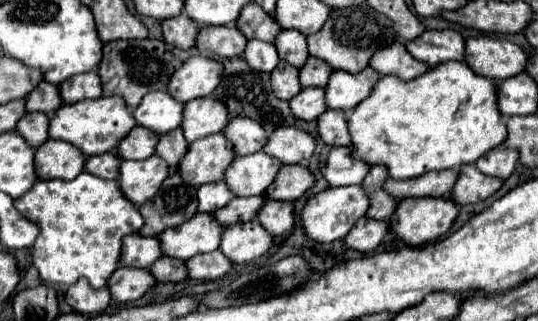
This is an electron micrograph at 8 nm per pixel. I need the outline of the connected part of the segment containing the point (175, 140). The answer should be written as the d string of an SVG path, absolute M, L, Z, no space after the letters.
M176 128L174 132L166 132L162 134L162 140L158 140L158 148L156 148L156 156L160 156L162 160L166 160L170 164L170 168L176 168L180 158L186 154L188 150L188 142L182 136L182 130Z

